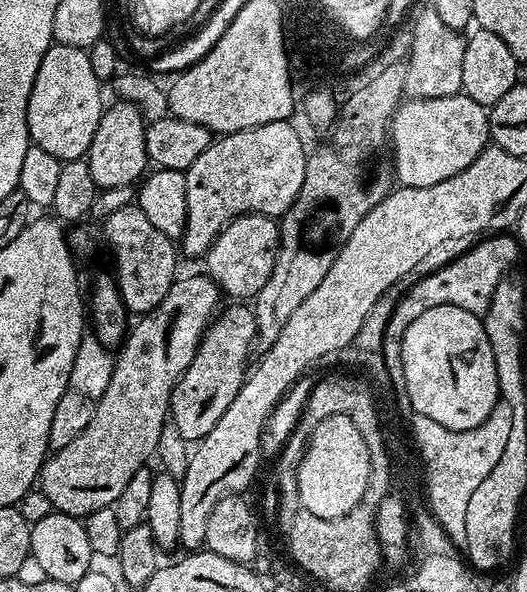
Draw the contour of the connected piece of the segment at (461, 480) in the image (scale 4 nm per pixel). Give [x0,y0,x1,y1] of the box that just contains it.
[425,402,511,553]

